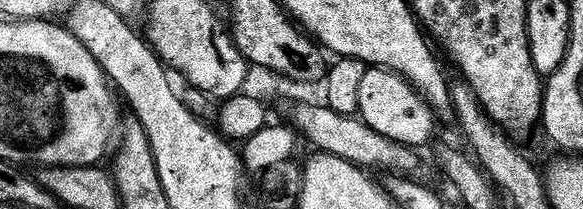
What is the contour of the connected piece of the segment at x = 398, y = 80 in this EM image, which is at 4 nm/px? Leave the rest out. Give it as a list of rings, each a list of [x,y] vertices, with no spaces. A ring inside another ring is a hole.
[[[367,67],[356,98],[357,115],[369,128],[376,130],[376,134],[384,134],[384,138],[392,138],[396,143],[407,146],[426,146],[435,139],[434,109],[399,72],[391,68]]]

